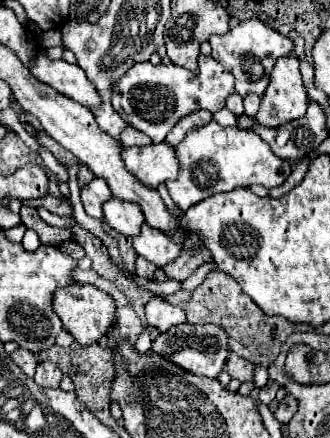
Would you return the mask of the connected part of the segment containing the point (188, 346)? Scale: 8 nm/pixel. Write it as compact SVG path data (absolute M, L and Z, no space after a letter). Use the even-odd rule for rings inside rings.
M184 323L184 325L176 325L176 327L168 329L166 333L160 333L158 339L152 343L150 353L158 353L158 355L170 359L174 365L182 367L188 373L216 379L218 373L224 369L224 361L228 357L226 347L228 347L228 335L218 325Z

